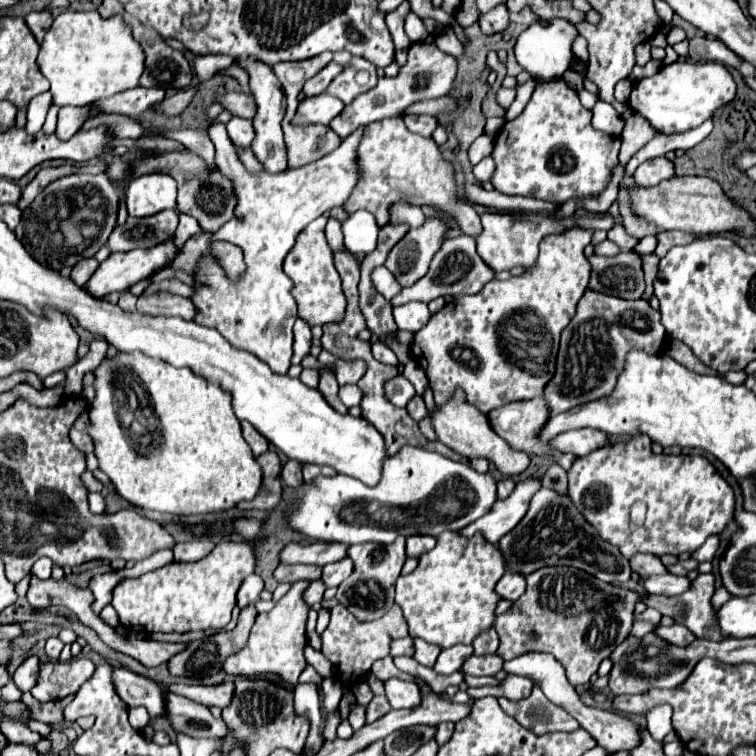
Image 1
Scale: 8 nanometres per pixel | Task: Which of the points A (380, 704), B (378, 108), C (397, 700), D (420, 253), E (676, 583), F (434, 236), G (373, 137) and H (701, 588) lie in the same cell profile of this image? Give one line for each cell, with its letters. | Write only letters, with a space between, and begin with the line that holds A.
A
B
C
D F
E
G
H

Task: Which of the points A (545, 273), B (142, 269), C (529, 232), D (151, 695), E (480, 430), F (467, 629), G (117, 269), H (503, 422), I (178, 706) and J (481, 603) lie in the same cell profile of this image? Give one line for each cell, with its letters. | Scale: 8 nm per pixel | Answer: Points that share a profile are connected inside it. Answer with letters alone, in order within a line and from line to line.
A
B G
C
D
E
F J
H
I

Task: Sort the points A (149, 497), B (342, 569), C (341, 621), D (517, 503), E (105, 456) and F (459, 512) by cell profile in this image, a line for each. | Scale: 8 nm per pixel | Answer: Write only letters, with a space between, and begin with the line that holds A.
A E
B
C
D
F

